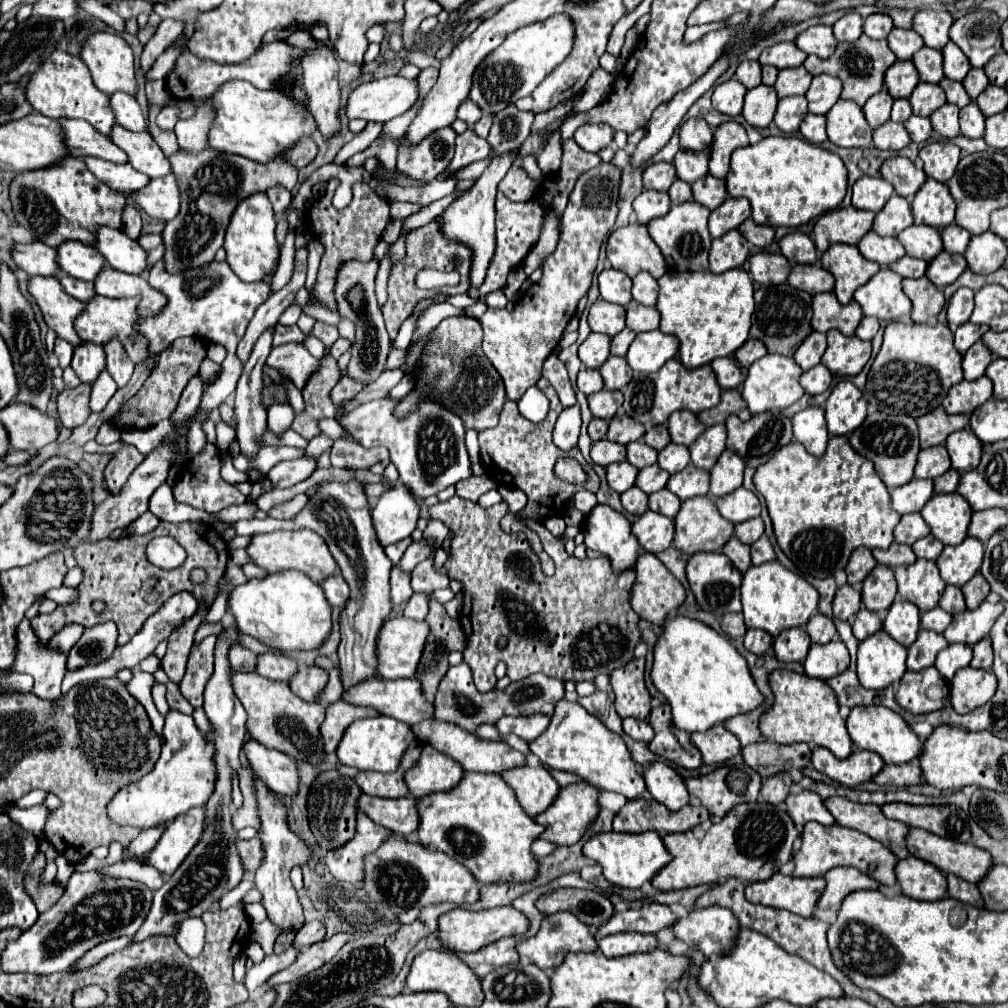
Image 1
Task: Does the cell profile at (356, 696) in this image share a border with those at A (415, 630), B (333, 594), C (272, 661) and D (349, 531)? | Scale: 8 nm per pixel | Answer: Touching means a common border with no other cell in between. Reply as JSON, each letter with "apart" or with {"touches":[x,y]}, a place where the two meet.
{"A":{"touches":[395,678]},"B":"apart","C":"apart","D":{"touches":[359,682]}}

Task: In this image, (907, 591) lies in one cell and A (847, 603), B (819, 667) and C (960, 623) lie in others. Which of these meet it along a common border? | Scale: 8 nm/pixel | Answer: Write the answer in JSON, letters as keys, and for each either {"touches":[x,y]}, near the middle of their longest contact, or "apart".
{"A":"apart","B":"apart","C":"apart"}

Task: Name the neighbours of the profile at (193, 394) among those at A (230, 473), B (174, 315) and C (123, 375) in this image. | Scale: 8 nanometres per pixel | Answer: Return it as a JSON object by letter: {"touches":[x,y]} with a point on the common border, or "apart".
{"A":"apart","B":{"touches":[201,396]},"C":"apart"}

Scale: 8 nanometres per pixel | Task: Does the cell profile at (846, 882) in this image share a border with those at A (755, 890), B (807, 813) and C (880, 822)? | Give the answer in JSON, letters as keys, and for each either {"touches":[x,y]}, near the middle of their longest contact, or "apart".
{"A":{"touches":[820,895]},"B":"apart","C":"apart"}

